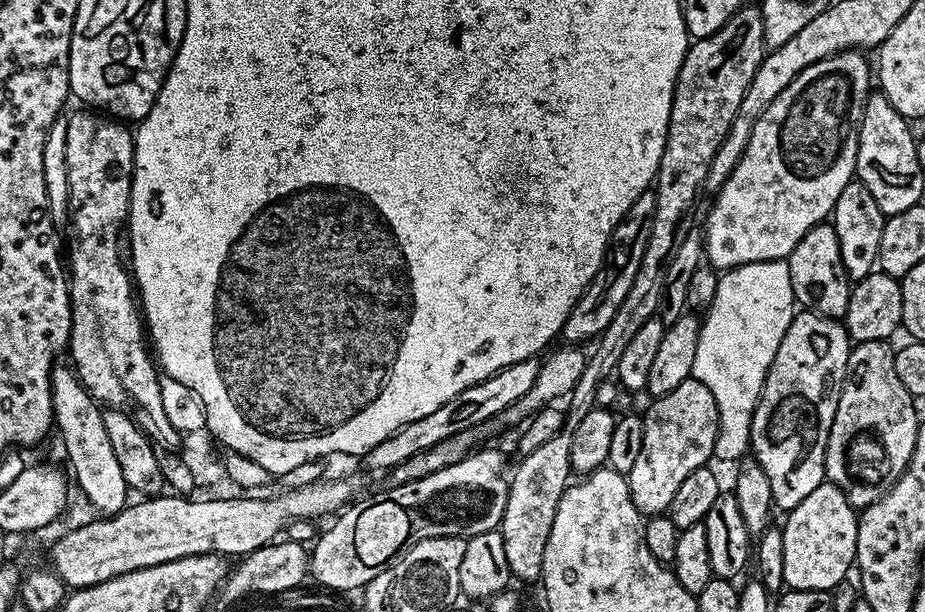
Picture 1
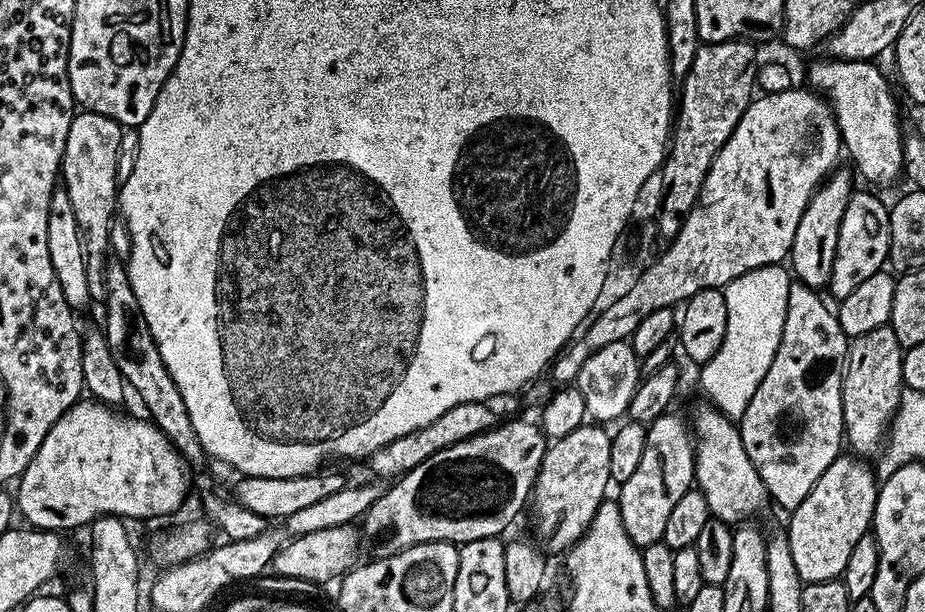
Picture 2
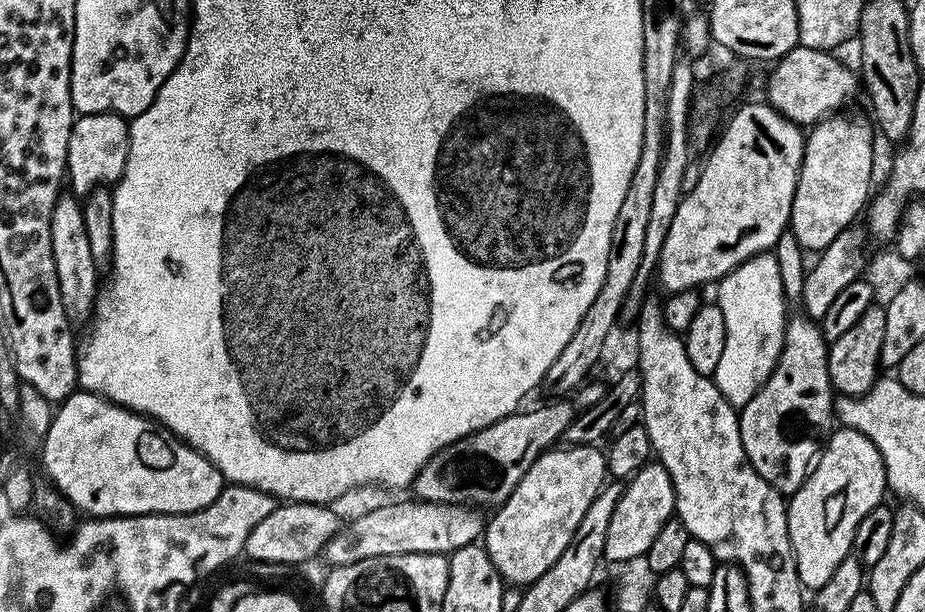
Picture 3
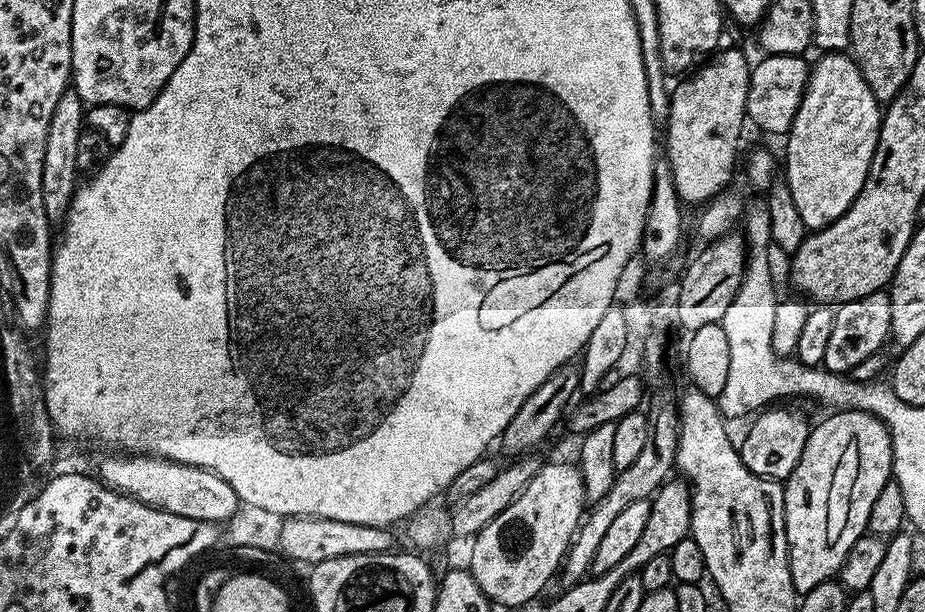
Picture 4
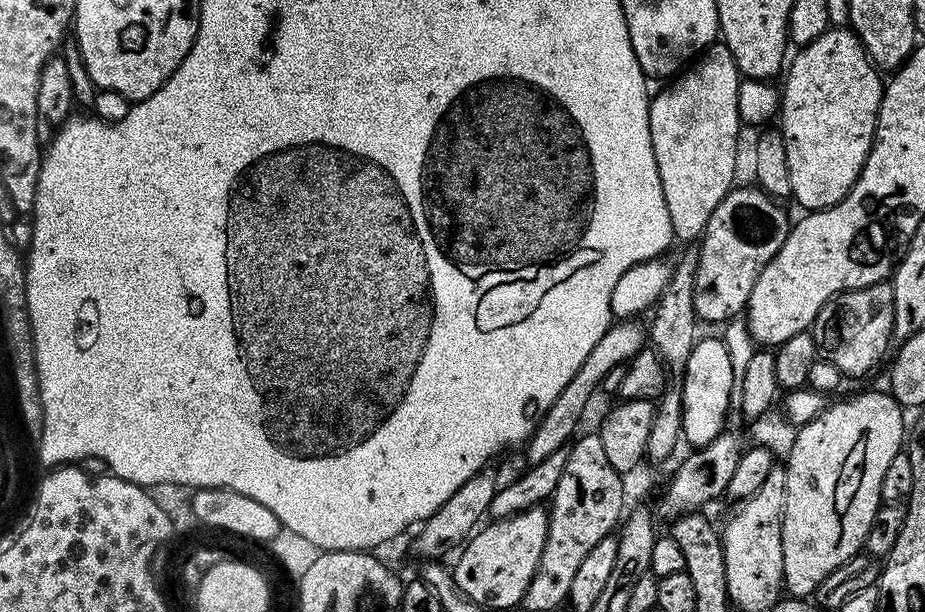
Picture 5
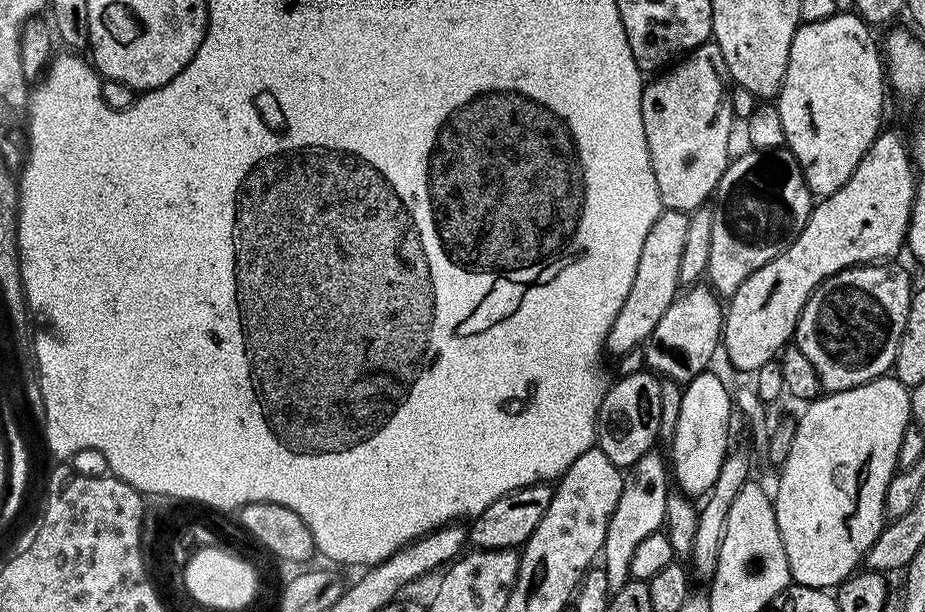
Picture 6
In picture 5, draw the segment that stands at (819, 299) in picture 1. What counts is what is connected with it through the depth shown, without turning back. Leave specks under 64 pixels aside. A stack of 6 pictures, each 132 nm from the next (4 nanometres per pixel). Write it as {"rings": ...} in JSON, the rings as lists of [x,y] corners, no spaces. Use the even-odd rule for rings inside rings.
{"rings":[[[829,30],[824,33],[824,37],[815,40],[813,44],[801,47],[796,57],[791,57],[790,63],[786,68],[786,76],[788,72],[788,81],[782,84],[782,95],[780,97],[780,110],[778,113],[778,130],[784,135],[786,142],[786,166],[790,166],[790,190],[792,191],[791,199],[797,200],[804,207],[804,210],[819,210],[822,208],[832,208],[838,202],[842,202],[842,198],[846,198],[846,194],[854,186],[854,182],[860,177],[862,166],[866,162],[866,158],[872,149],[872,139],[876,136],[876,119],[880,113],[880,99],[884,96],[884,84],[880,80],[881,73],[875,64],[869,60],[864,53],[864,48],[860,44],[859,38],[855,32],[848,30]]]}

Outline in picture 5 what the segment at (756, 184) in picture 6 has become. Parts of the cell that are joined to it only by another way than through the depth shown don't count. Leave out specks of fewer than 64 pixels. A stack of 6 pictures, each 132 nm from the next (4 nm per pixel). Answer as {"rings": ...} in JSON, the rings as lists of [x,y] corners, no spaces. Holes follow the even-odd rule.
{"rings":[[[733,187],[714,206],[714,210],[708,219],[708,225],[704,228],[702,239],[699,241],[698,263],[696,265],[696,277],[694,278],[694,310],[697,321],[708,324],[720,324],[732,322],[736,316],[745,311],[750,298],[750,290],[754,290],[754,282],[758,282],[758,274],[778,254],[780,247],[786,242],[790,231],[790,219],[779,208],[777,201],[767,192],[760,191],[759,187],[752,188]]]}

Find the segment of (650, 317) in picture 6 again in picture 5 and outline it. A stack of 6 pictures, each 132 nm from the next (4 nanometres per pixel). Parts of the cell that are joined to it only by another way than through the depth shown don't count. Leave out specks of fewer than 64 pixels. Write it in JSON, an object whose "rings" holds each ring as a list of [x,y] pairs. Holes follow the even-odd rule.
{"rings":[[[636,322],[613,323],[608,332],[602,334],[598,346],[594,346],[594,350],[590,350],[590,354],[586,354],[586,362],[582,362],[578,374],[574,374],[574,378],[570,378],[570,382],[566,382],[566,390],[562,390],[562,394],[558,394],[558,398],[554,398],[552,405],[540,417],[536,431],[528,438],[526,449],[528,448],[527,463],[529,465],[542,462],[542,458],[550,458],[550,454],[554,454],[554,450],[565,447],[577,435],[576,427],[579,426],[580,419],[583,418],[584,411],[587,410],[588,403],[592,400],[592,395],[595,392],[597,394],[606,374],[619,364],[627,365],[633,356],[639,354],[645,344],[645,329],[643,332]]]}

